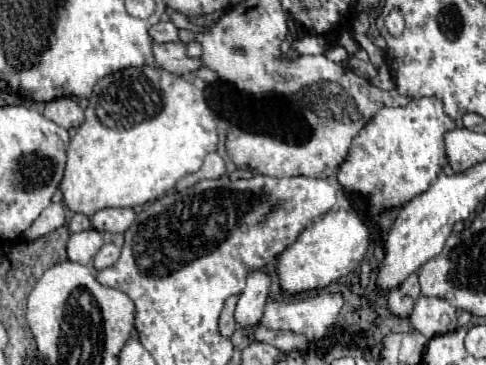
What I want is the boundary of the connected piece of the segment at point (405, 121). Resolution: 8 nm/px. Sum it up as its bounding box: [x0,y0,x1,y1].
[337,96,457,214]

